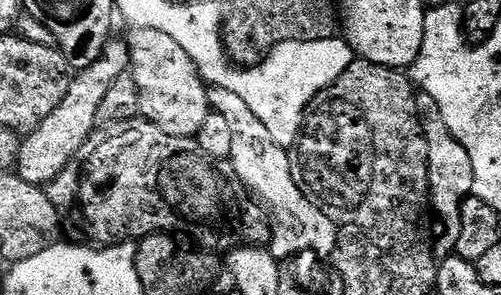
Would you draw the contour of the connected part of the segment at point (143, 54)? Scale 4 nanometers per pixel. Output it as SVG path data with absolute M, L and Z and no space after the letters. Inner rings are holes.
M135 29L132 36L127 36L128 62L130 64L130 74L132 80L138 85L140 94L140 115L148 118L147 122L151 126L162 129L174 137L186 137L187 139L199 136L202 125L206 125L206 117L210 114L208 106L209 88L200 77L200 71L190 61L190 53L174 41L174 37L167 36L166 33L158 33L156 29Z

